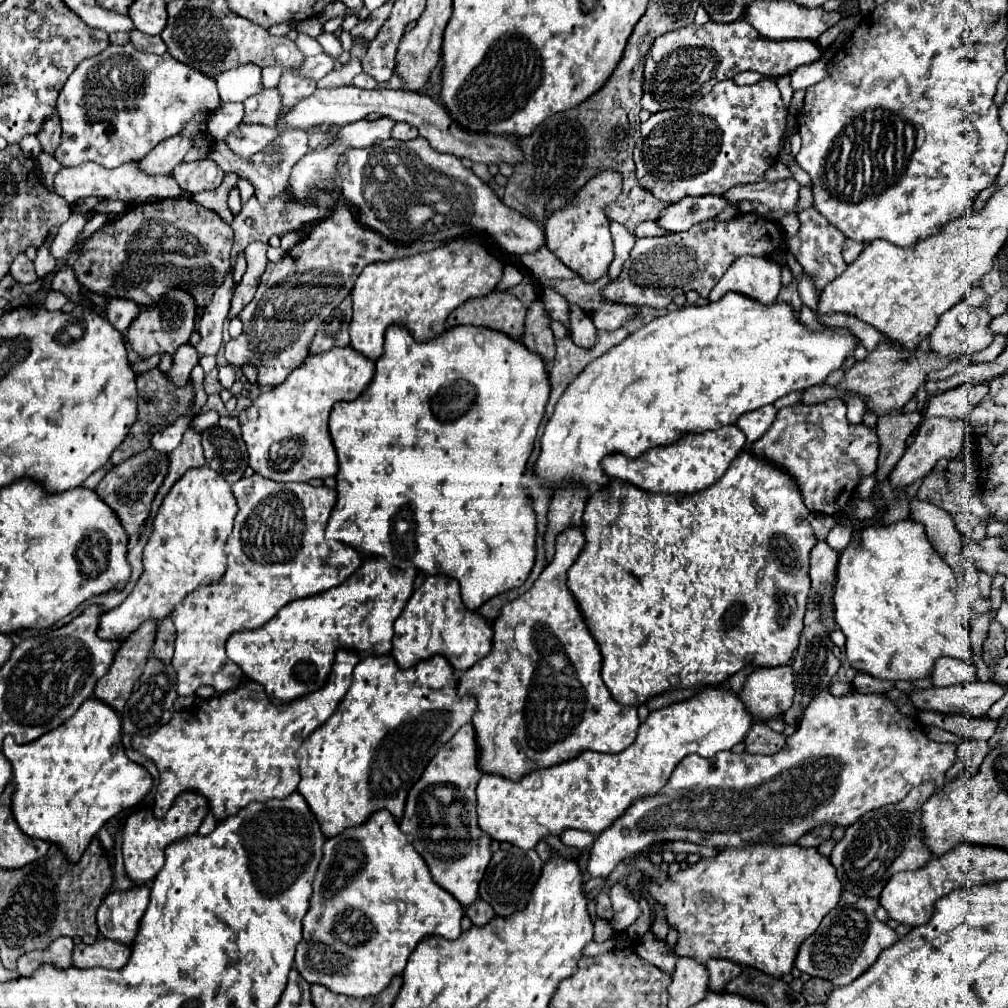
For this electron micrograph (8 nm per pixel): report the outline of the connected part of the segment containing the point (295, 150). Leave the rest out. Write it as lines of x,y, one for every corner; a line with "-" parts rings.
290,130
282,134
276,142
272,142
264,152
258,152
250,158
240,157
224,143
216,142
212,147
209,158
212,158
224,172
236,172
240,178
248,180
254,186
254,196
258,202
268,202
280,194
284,194
284,188
288,186
288,176
292,172
292,166
308,152
308,134
302,130

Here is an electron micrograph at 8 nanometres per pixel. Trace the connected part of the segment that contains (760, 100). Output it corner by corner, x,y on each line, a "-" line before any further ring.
772,78
752,86
738,86
732,80
714,84
712,90
686,110
662,110
642,122
642,134
634,148
636,178
644,190
664,202
678,202
686,196
722,196
728,188
764,180
764,172
776,162
786,132
788,108

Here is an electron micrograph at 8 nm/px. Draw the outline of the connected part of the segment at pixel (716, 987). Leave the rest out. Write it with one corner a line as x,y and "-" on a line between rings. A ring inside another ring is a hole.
712,958
712,960
706,962
706,970
708,970
708,976
710,976
708,978
710,992
724,992
724,986
742,972
742,966
730,962
730,960

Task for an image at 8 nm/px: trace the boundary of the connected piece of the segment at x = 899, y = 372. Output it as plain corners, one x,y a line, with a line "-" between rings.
880,342
876,346
876,350
868,352
868,356
864,360
856,360
856,364
844,372
842,382
838,382
836,386
828,386
828,384
820,384
820,386
812,386
808,390
802,392
800,402
814,406
814,404
822,404
826,400
844,400
848,394
858,394
860,398
864,398
868,412
872,410
878,416
890,414
900,410
906,402
910,402
910,398
916,394
918,386
926,380
926,374
938,368
944,368
946,364
958,360
958,358
948,358
948,360
940,360
934,356
934,352
926,352
924,356
920,354
920,350
916,350
906,362
900,360
902,356
902,348
898,344
892,342

